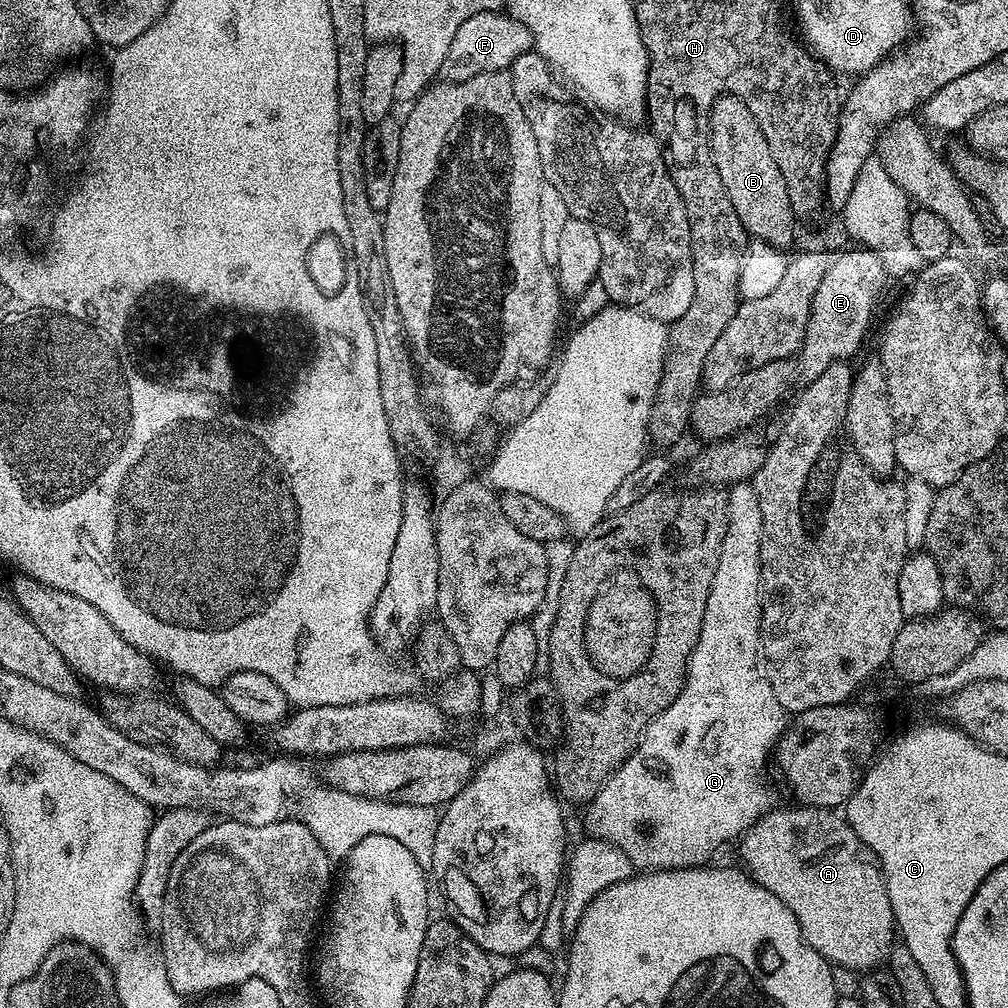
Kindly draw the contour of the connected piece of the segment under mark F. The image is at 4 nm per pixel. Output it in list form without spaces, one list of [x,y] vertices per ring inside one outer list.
[[[497,10],[474,14],[458,26],[458,34],[454,34],[454,42],[450,42],[446,58],[442,58],[439,79],[453,84],[466,82],[466,78],[478,78],[478,74],[502,72],[511,68],[514,58],[533,51],[533,48],[530,30],[507,12]]]

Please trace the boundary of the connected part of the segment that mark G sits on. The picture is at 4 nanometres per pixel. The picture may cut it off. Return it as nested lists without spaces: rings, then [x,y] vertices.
[[[751,483],[731,485],[727,489],[728,493],[728,525],[726,526],[726,538],[722,542],[722,550],[718,558],[718,570],[714,570],[714,582],[710,586],[710,598],[706,598],[706,614],[702,622],[700,637],[696,643],[696,649],[688,659],[688,675],[684,681],[684,688],[662,710],[657,716],[644,727],[644,732],[640,736],[640,741],[636,743],[634,749],[627,758],[623,760],[619,768],[609,776],[607,782],[603,784],[596,794],[596,799],[591,801],[588,812],[588,832],[589,837],[597,840],[604,840],[608,844],[620,848],[632,859],[633,865],[640,870],[659,870],[661,868],[691,868],[705,863],[704,860],[711,852],[719,850],[723,844],[739,841],[744,833],[771,812],[774,807],[772,792],[764,785],[763,764],[769,763],[774,749],[780,743],[780,737],[784,735],[784,729],[790,723],[789,713],[774,698],[774,690],[770,686],[768,677],[758,667],[758,649],[762,644],[762,633],[760,630],[760,543],[762,542],[762,506],[758,506],[758,494],[752,489]]]

